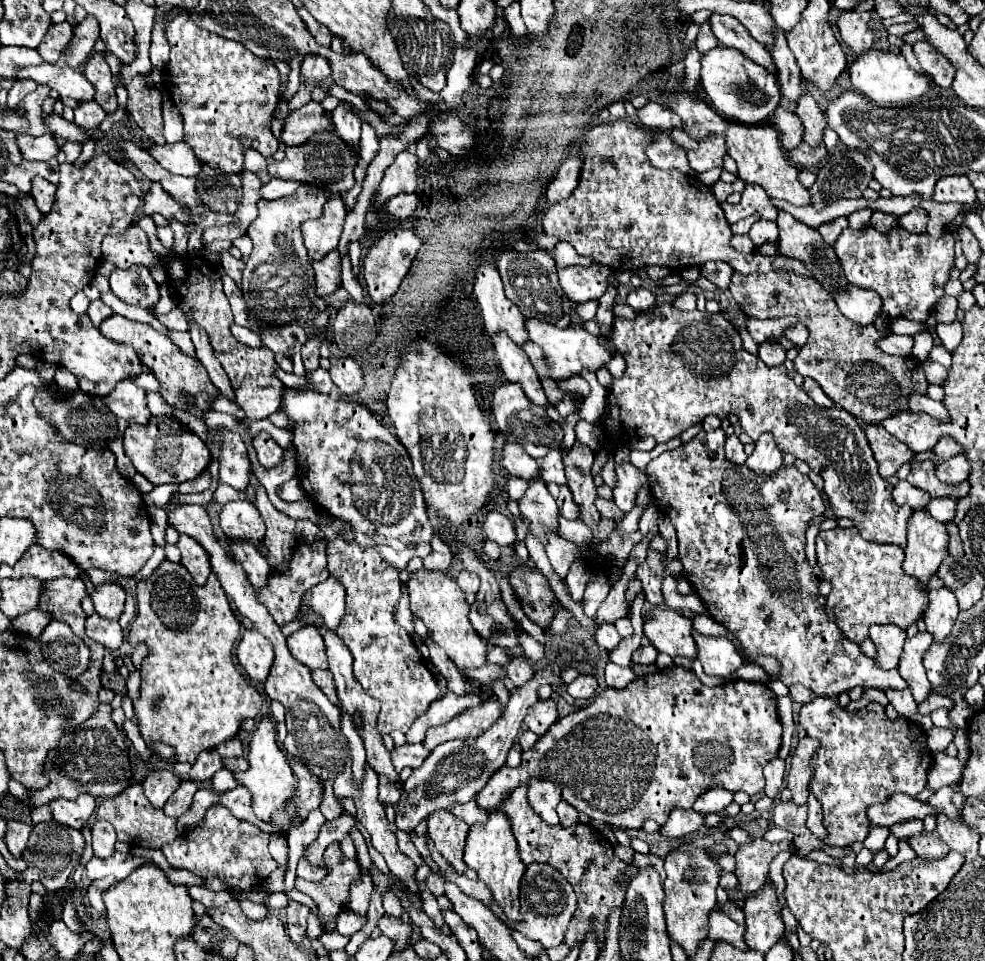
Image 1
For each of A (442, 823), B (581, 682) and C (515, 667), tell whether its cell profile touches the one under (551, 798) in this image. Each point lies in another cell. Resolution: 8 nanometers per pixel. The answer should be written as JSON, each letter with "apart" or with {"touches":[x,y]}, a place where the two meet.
{"A":"apart","B":"apart","C":"apart"}

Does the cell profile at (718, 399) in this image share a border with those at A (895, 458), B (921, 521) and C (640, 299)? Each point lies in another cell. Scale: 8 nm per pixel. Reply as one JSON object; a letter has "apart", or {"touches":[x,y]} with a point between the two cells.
{"A":{"touches":[872,453]},"B":{"touches":[906,528]},"C":{"touches":[645,310]}}

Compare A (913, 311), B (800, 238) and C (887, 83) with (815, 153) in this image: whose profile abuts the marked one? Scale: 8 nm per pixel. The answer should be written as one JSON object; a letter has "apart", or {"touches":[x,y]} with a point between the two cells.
{"A":"apart","B":"apart","C":"apart"}

